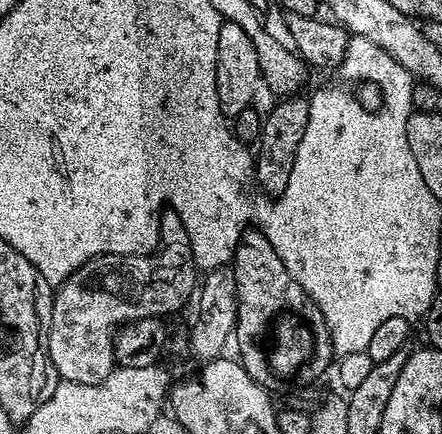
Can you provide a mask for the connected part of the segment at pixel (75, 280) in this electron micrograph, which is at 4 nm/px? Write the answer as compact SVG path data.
M107 253L101 257L91 257L85 265L75 269L66 280L60 282L55 290L55 293L57 292L56 298L53 299L52 306L50 306L52 318L48 324L48 350L50 351L50 359L56 368L57 378L74 383L86 383L87 385L93 385L102 379L106 379L111 375L116 365L116 356L112 350L112 339L116 336L117 329L121 325L127 325L129 321L137 321L147 317L163 318L164 313L172 313L175 309L182 308L184 304L187 306L197 285L198 273L188 273L188 269L184 269L184 265L176 265L176 261L146 261L142 255L114 255L113 253Z

